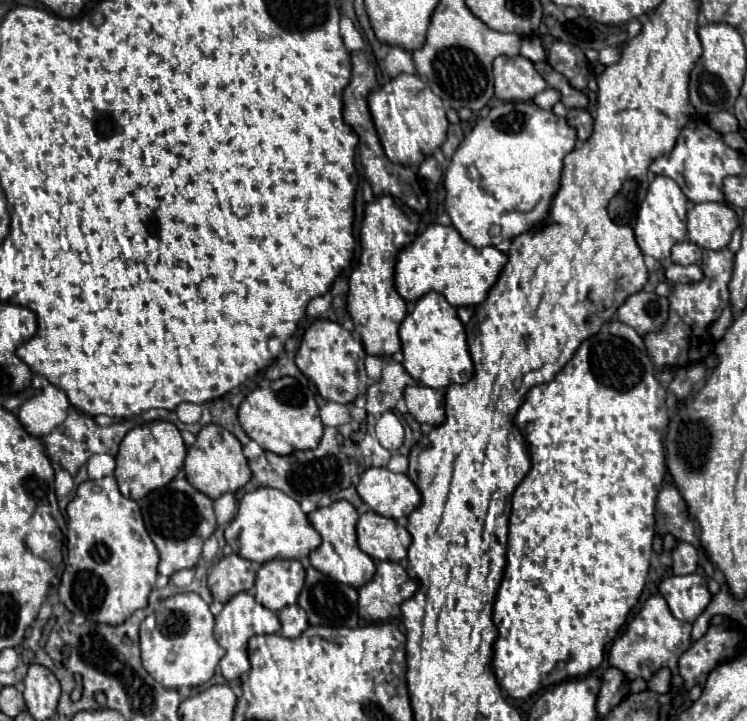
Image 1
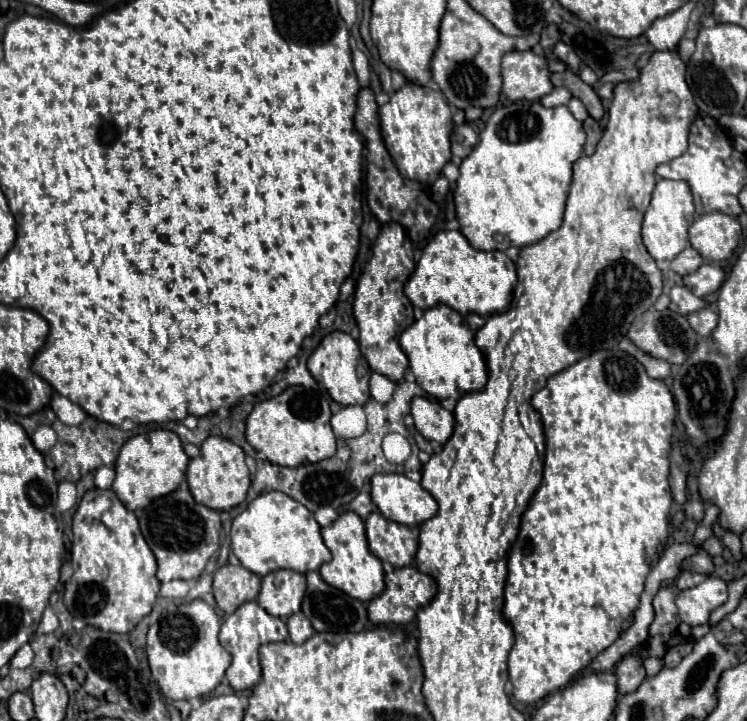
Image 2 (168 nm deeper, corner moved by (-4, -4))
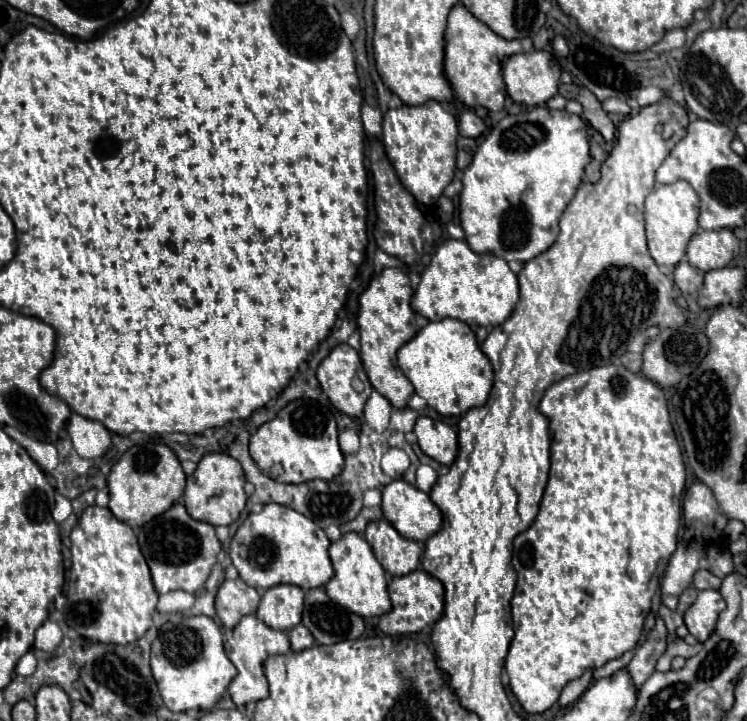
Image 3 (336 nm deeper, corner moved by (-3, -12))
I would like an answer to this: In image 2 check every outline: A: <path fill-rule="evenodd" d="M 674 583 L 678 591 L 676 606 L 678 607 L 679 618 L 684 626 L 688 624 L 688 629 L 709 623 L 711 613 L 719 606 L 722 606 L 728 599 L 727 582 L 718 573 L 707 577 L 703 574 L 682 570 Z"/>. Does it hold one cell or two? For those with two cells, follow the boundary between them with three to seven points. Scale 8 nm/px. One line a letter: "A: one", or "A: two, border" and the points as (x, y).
A: two, border (707, 577), (692, 587), (681, 589), (678, 592)

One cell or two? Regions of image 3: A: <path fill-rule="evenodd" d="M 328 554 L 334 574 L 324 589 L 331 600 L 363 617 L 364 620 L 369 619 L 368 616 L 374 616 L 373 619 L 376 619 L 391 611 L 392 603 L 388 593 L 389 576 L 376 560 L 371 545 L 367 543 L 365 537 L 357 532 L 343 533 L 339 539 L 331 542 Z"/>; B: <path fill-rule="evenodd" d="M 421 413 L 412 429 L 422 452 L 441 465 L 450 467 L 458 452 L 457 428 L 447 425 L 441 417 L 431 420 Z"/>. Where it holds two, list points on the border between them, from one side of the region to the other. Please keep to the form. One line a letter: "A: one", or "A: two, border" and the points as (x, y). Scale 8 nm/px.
A: one
B: one

